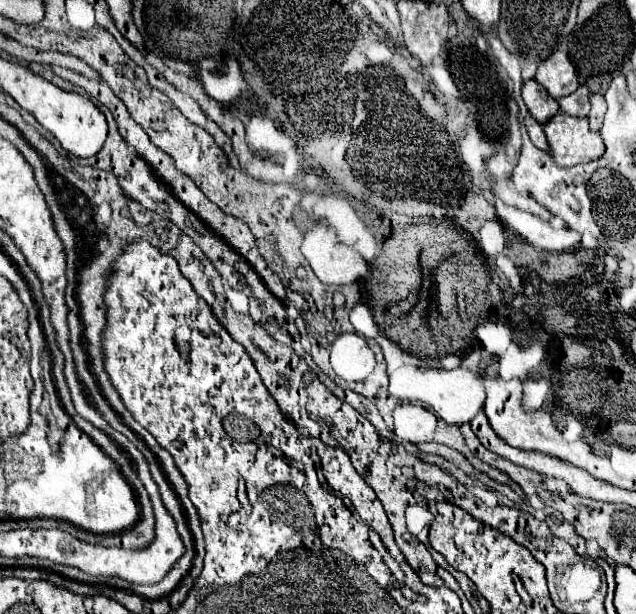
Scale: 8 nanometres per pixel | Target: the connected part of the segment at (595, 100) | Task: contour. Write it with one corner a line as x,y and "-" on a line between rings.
591,94
591,114
589,114
589,122
591,122
591,130
601,130
603,126
603,118
607,112
607,102
601,94

